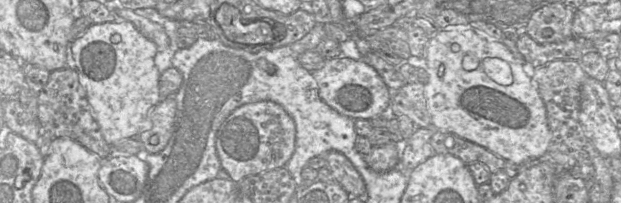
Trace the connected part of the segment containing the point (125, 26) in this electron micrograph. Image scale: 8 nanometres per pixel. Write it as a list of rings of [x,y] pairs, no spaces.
[[[118,19],[113,22],[93,23],[86,32],[71,42],[69,51],[70,66],[79,74],[93,116],[107,144],[114,145],[123,139],[137,137],[150,128],[150,112],[161,101],[161,73],[155,63],[159,49],[152,40],[144,36],[132,22]]]

